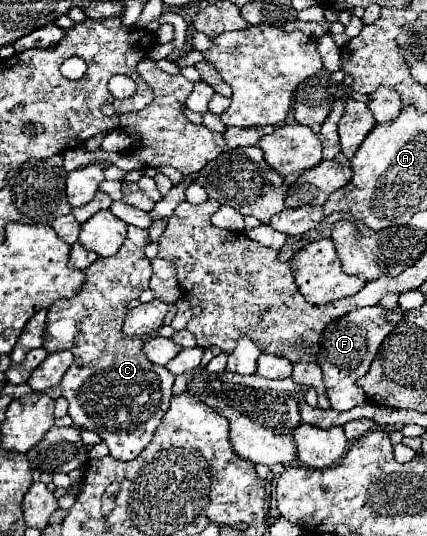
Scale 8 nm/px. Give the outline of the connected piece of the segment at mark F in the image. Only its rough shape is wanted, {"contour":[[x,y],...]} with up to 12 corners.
{"contour":[[358,308],[324,330],[318,364],[334,410],[366,402],[356,380],[402,320]]}

